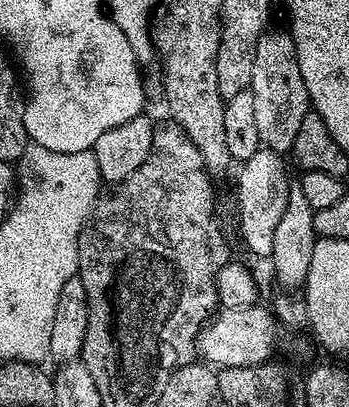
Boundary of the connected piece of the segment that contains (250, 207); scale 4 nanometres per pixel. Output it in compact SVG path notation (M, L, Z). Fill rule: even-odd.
M262 149L254 157L243 160L240 180L236 183L236 207L240 210L240 235L256 255L271 256L274 249L274 228L288 200L288 171L284 168L285 156L279 151Z

